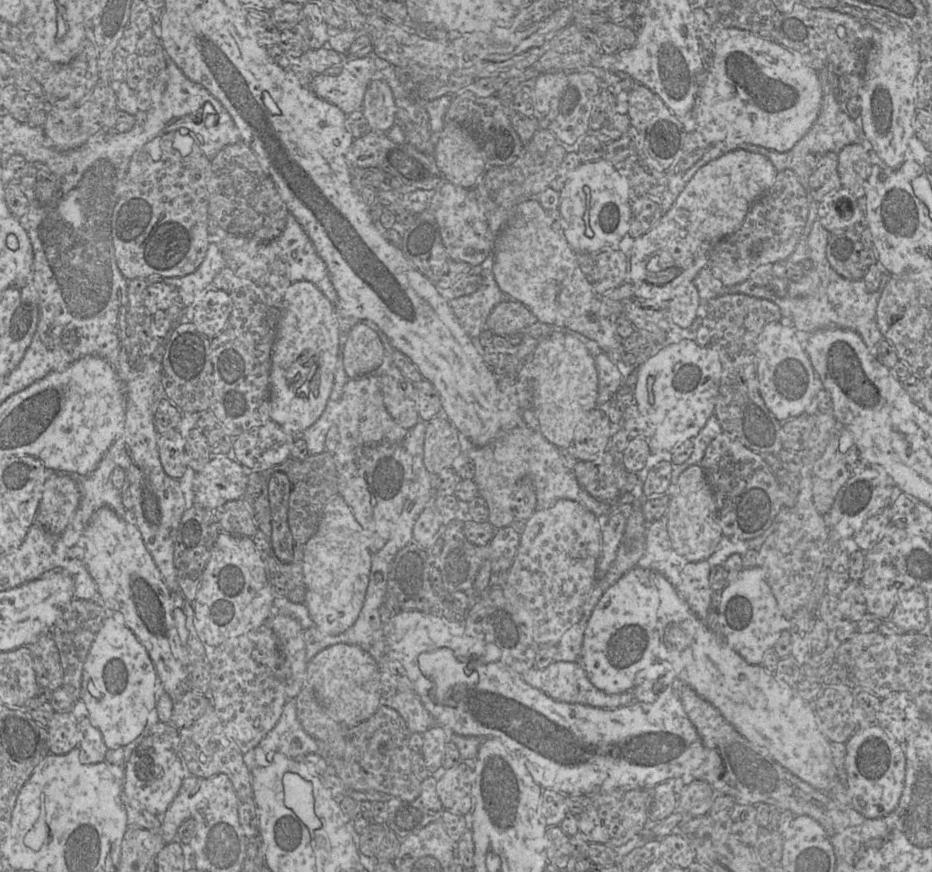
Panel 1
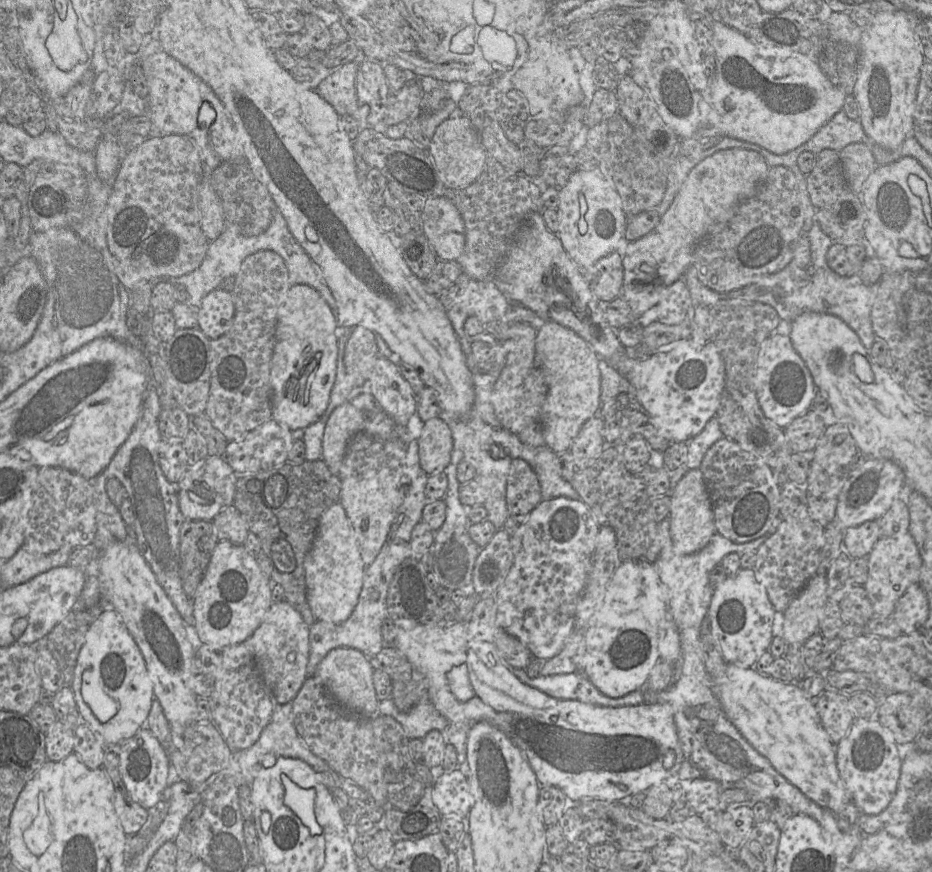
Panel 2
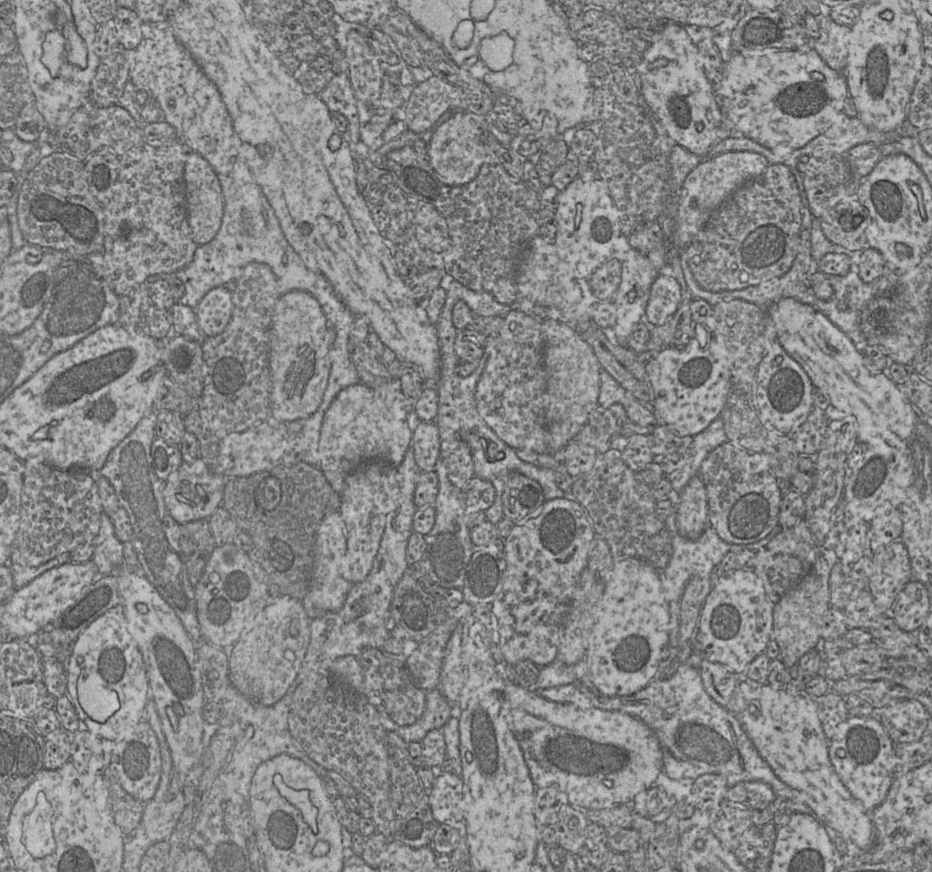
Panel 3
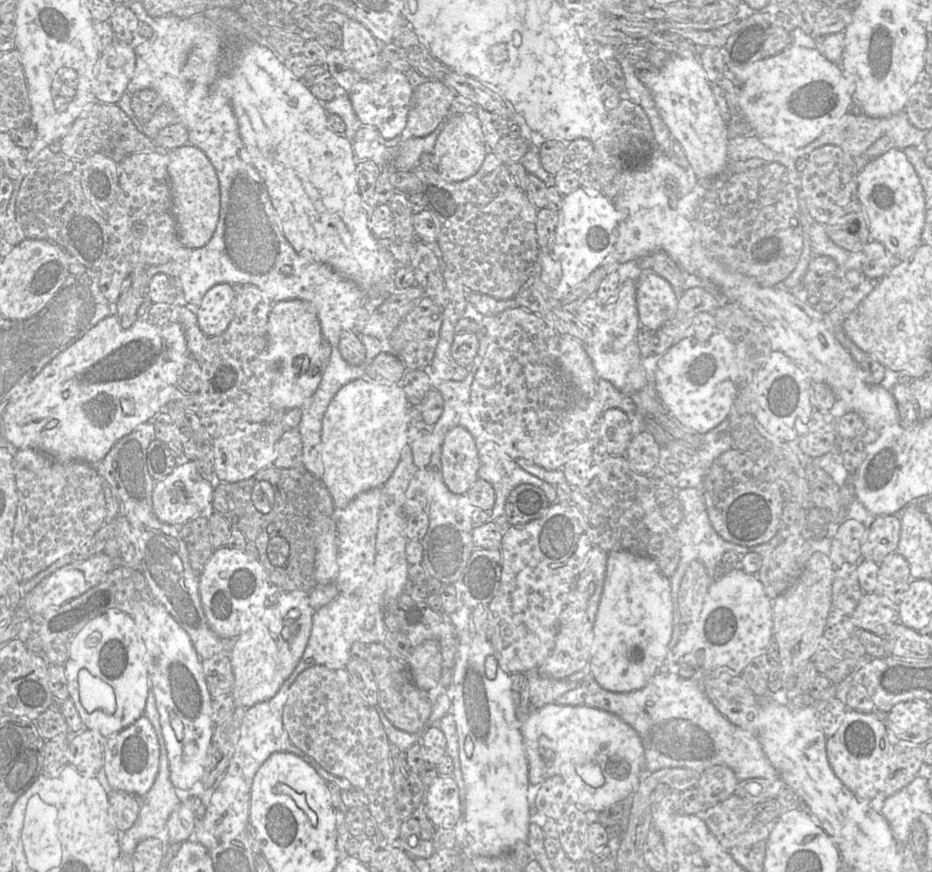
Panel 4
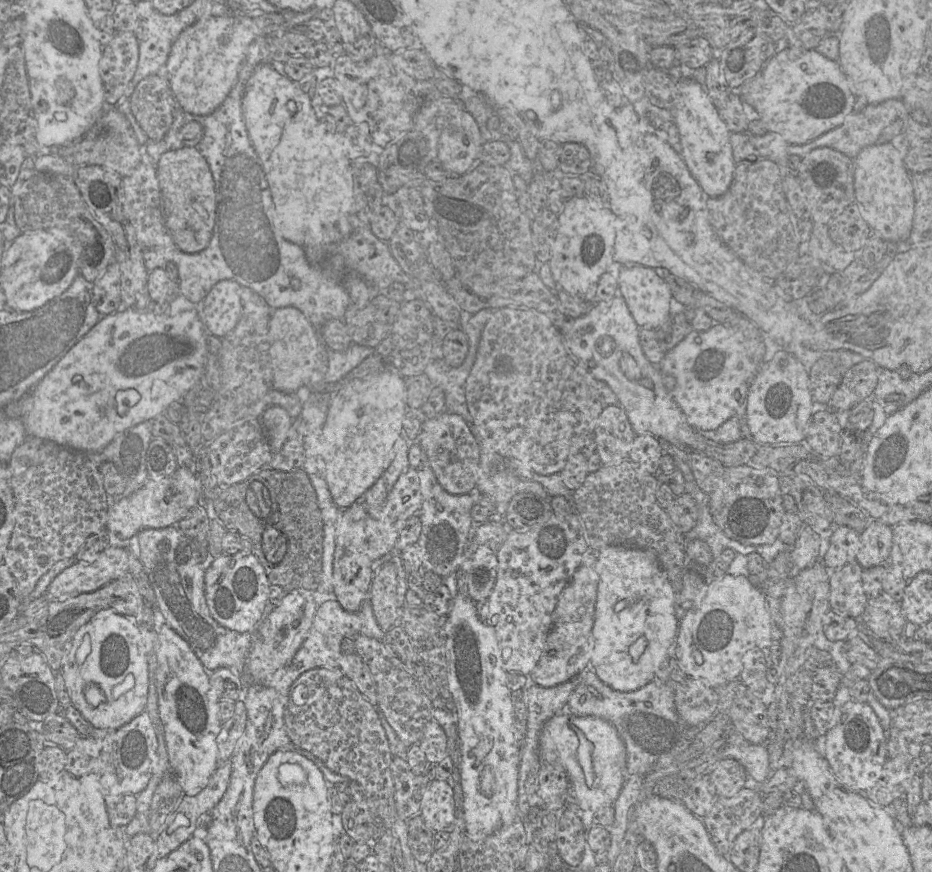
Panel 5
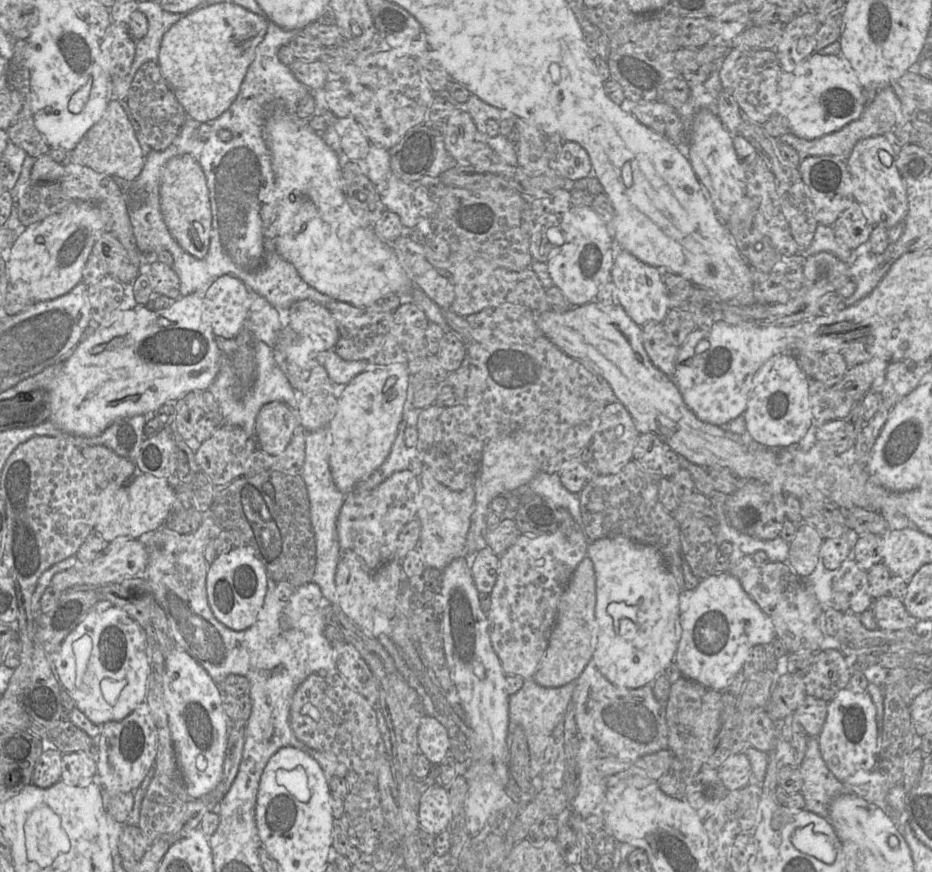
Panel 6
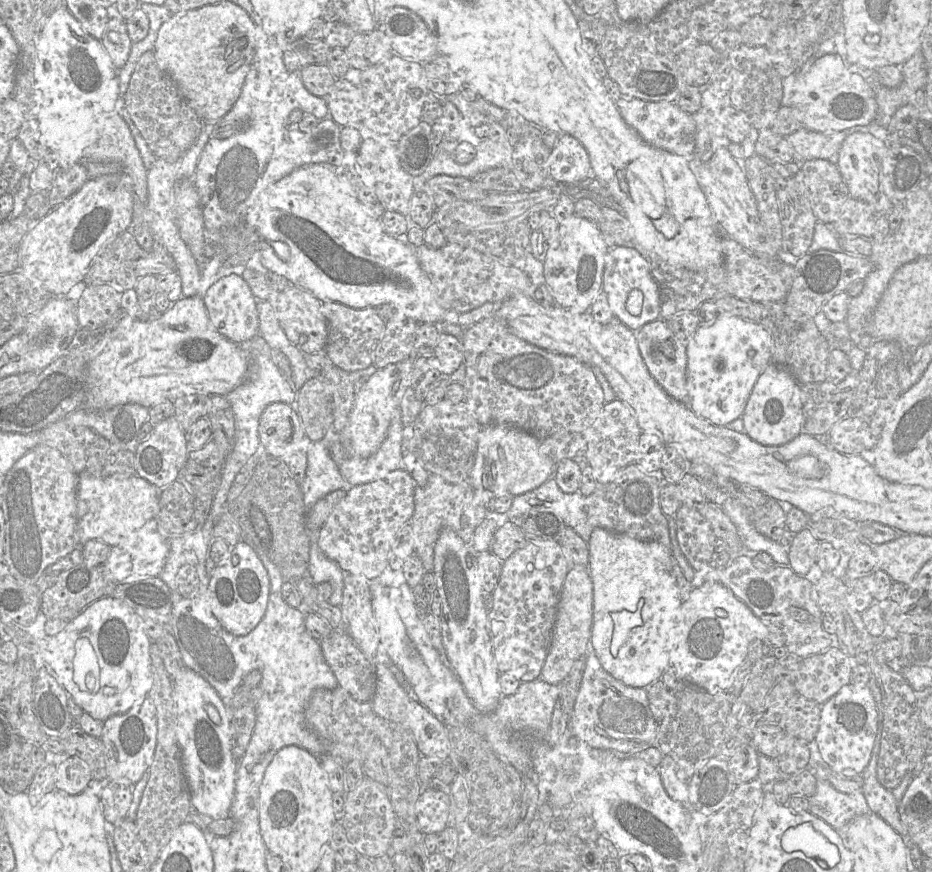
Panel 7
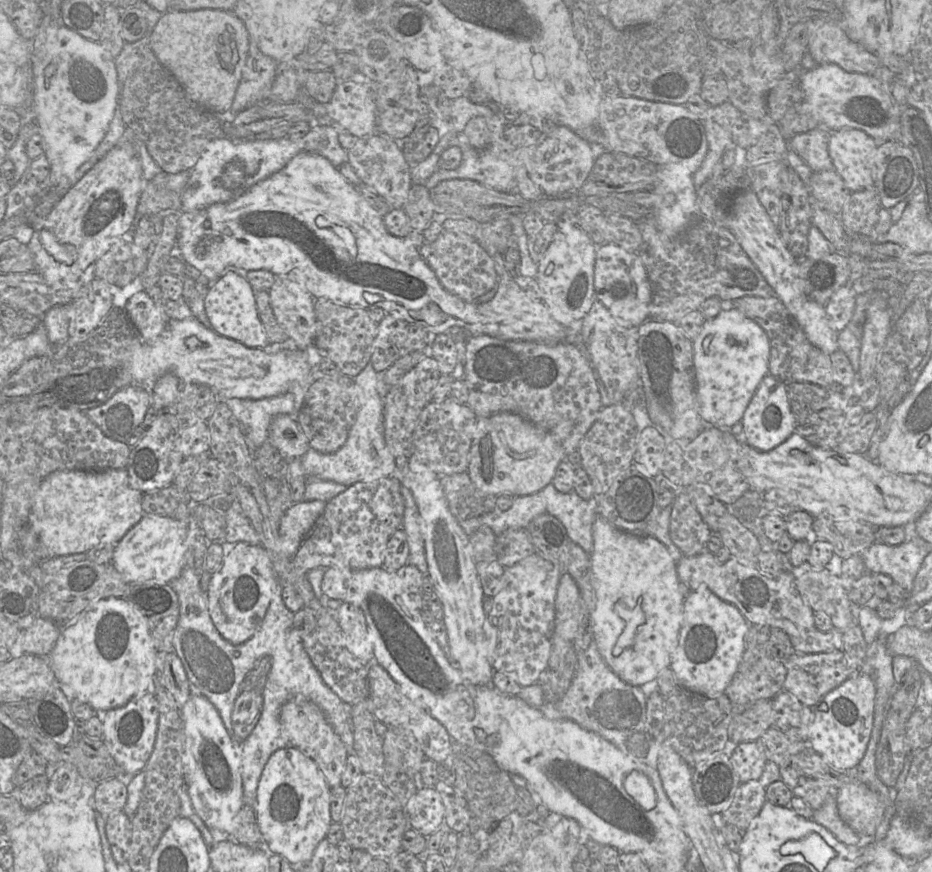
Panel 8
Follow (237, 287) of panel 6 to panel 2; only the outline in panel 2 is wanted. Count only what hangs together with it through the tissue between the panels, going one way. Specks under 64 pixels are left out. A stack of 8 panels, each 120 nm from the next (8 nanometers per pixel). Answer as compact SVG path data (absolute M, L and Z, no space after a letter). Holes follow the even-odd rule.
M221 288L209 292L196 313L198 328L210 339L226 333L234 319L235 305L232 293Z

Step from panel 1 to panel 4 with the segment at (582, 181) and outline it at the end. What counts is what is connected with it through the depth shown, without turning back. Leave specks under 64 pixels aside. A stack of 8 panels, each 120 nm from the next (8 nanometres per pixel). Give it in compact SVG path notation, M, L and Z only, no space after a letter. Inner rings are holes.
M579 187L562 200L558 212L554 245L551 256L559 261L561 283L576 287L596 270L612 251L618 237L618 212L614 204L601 192Z

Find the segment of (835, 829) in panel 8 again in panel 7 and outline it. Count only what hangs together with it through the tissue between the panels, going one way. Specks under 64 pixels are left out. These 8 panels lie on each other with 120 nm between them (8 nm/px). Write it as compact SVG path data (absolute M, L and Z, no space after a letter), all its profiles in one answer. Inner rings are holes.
M818 778L816 790L809 797L809 811L836 830L870 812L862 792L843 793L825 779Z

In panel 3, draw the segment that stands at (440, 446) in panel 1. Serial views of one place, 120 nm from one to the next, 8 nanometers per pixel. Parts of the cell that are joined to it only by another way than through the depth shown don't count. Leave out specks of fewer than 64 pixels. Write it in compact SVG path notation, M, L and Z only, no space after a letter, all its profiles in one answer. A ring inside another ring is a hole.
M421 421L412 434L411 448L415 462L422 472L434 471L439 457L439 430L434 422Z

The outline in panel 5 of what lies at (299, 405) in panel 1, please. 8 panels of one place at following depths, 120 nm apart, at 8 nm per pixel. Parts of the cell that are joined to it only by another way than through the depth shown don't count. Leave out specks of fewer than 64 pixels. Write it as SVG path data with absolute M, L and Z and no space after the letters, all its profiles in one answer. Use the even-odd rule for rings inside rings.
M295 307L273 309L269 321L268 342L273 386L282 392L294 393L307 385L314 372L318 352L328 358L326 350L328 348L320 343L318 334L310 321Z

